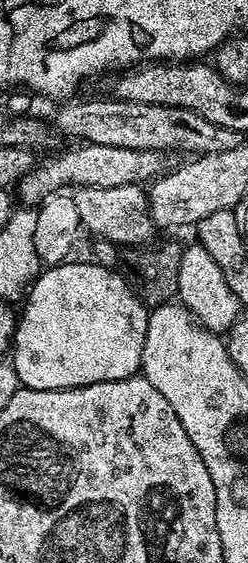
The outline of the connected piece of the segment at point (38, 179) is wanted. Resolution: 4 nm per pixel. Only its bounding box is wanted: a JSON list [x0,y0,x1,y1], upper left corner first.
[17,142,169,205]

